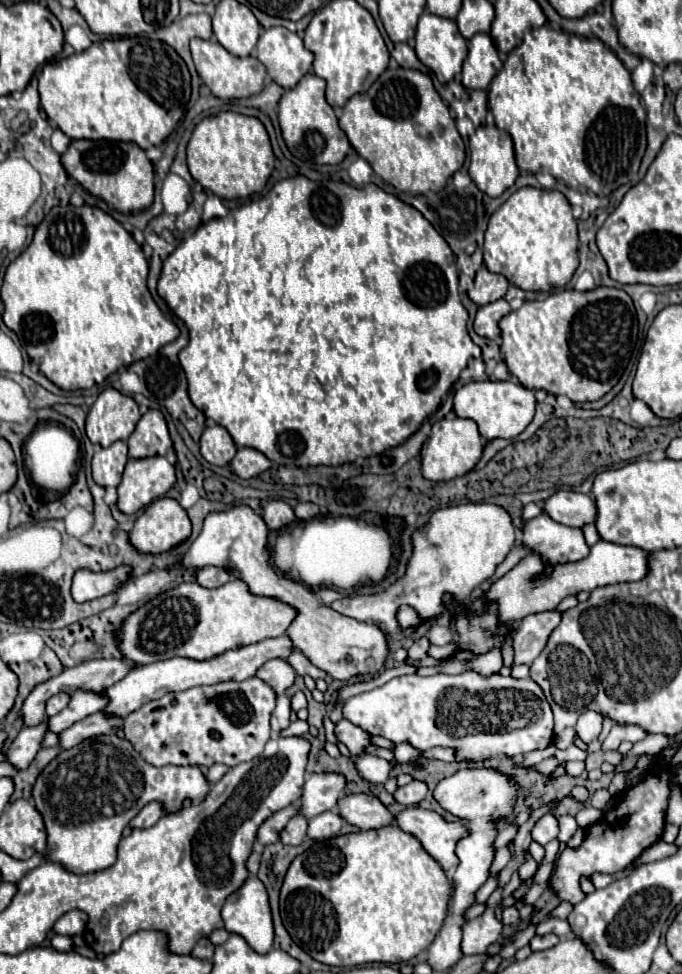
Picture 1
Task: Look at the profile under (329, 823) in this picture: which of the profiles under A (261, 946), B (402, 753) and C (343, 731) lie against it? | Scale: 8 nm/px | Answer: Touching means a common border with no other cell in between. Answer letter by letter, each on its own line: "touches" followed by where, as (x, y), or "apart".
A: apart
B: apart
C: apart

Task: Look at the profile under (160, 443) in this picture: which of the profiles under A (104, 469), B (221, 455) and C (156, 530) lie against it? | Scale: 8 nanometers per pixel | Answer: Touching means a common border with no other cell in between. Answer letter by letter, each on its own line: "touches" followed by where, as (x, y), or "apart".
A: touches (127, 449)
B: apart
C: apart

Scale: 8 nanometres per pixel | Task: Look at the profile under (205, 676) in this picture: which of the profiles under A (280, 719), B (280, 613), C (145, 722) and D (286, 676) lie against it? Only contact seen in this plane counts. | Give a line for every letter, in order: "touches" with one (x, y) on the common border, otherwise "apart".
A: apart
B: touches (209, 658)
C: touches (189, 688)
D: touches (267, 661)

